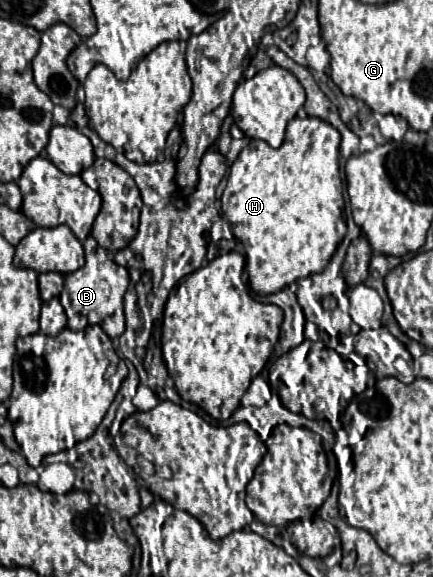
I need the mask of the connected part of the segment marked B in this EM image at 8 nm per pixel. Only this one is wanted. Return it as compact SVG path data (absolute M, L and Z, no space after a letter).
M88 237L84 241L86 263L74 273L64 277L64 288L59 295L67 316L67 327L74 331L83 330L88 325L100 325L110 339L124 333L124 293L128 289L130 277L122 265L116 265L108 251L102 249L96 239Z

